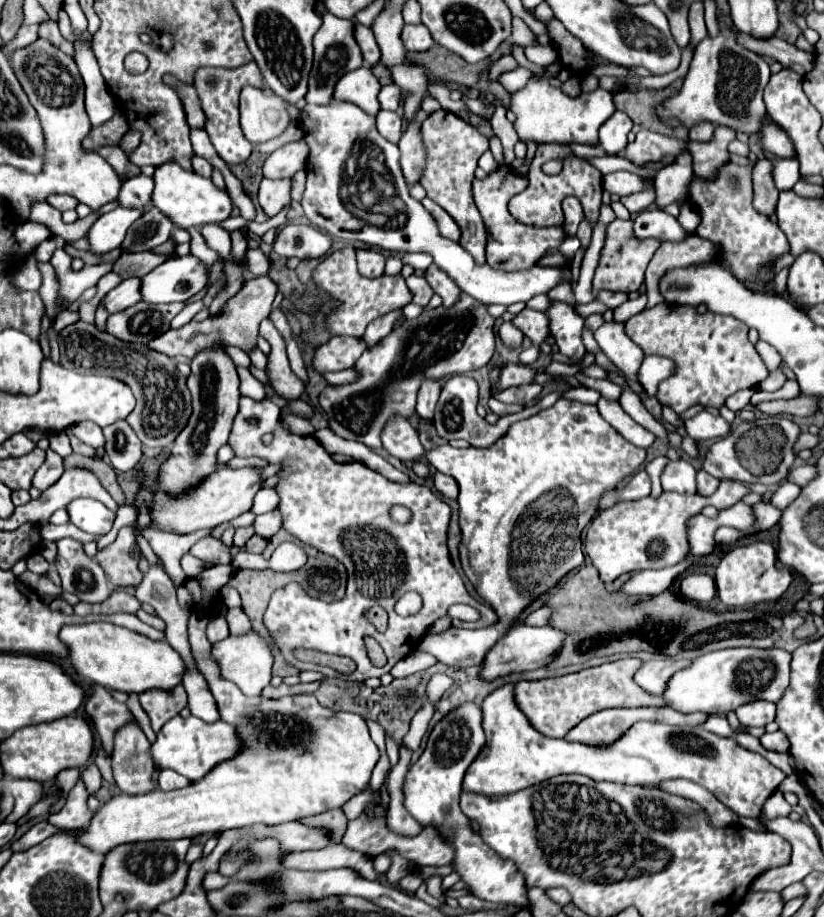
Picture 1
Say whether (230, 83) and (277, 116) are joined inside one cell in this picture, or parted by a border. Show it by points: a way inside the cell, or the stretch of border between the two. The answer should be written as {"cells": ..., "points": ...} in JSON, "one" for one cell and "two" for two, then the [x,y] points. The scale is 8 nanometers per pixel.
{"cells":"two","points":[[255,147],[245,137],[243,129],[241,129],[240,94],[244,86],[262,89]]}

